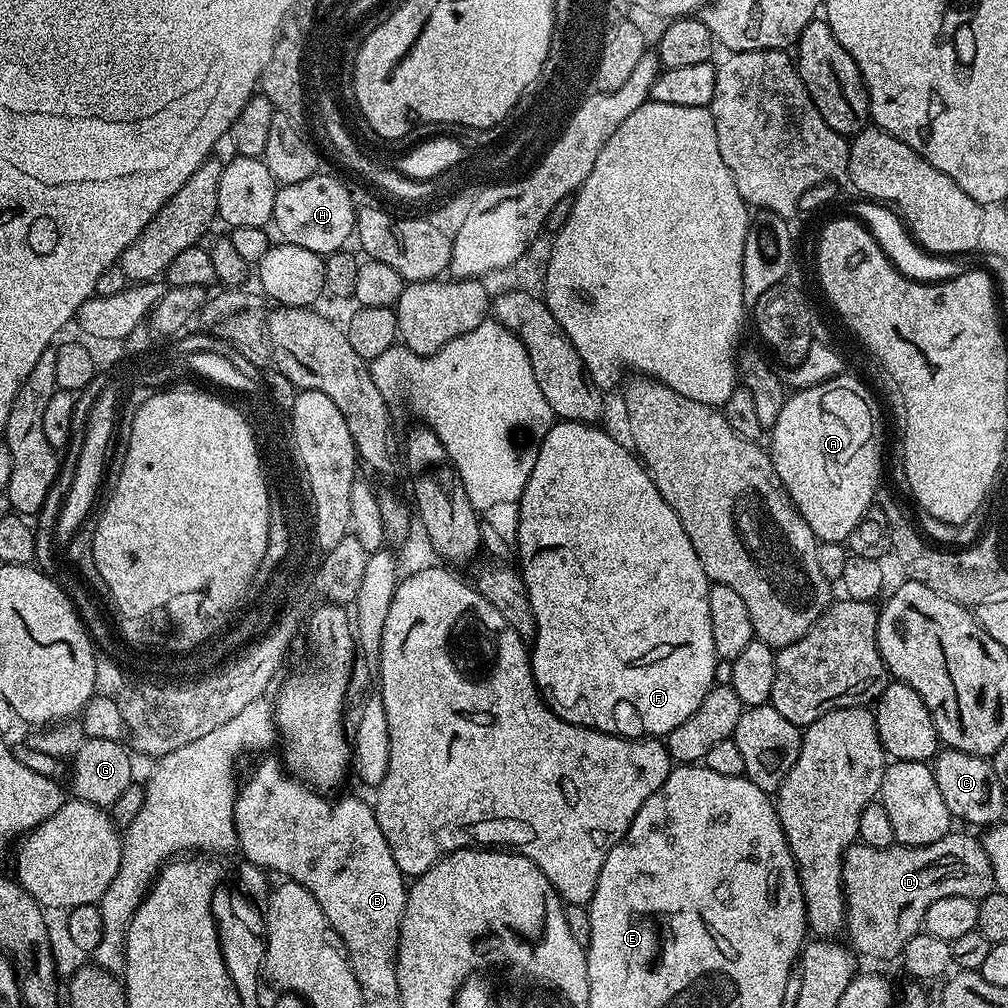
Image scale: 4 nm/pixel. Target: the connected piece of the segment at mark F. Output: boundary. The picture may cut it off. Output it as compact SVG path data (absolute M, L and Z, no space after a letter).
M557 419L546 438L542 438L538 458L534 458L534 470L530 470L530 478L526 478L526 490L522 490L515 509L514 548L516 552L520 551L518 571L524 577L524 585L530 594L536 623L536 635L530 644L532 677L548 709L566 722L609 732L612 736L664 738L670 730L674 730L674 726L686 722L686 718L702 706L702 698L706 698L708 691L714 687L714 666L718 657L714 650L714 634L710 634L710 581L702 570L702 562L698 562L698 554L694 554L694 546L690 546L690 538L678 514L670 510L640 457L627 443L624 444L619 444L596 424Z

